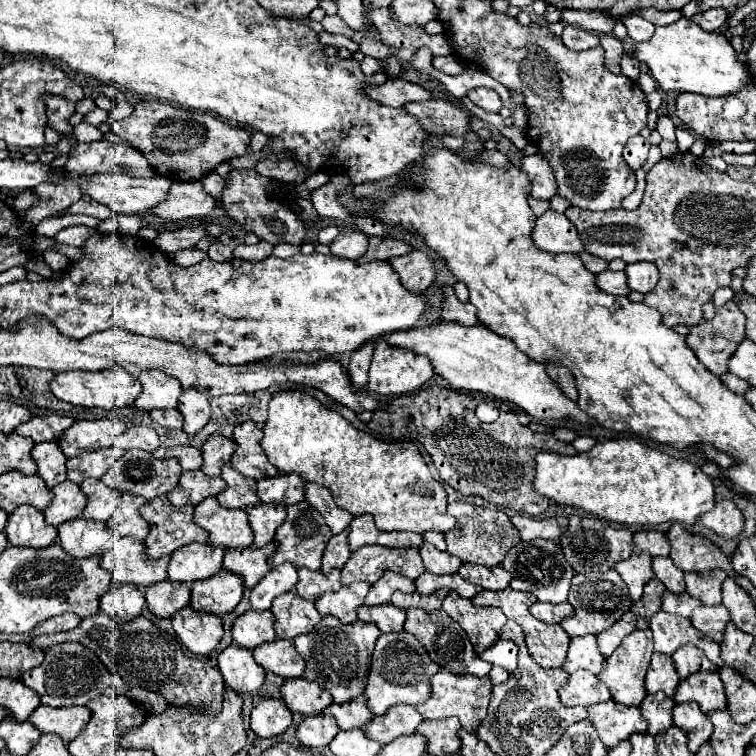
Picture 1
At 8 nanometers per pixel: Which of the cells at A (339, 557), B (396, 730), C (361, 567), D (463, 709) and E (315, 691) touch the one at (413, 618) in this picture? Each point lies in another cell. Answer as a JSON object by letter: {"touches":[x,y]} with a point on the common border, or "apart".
{"A":"apart","B":"apart","C":"apart","D":{"touches":[462,675]},"E":"apart"}

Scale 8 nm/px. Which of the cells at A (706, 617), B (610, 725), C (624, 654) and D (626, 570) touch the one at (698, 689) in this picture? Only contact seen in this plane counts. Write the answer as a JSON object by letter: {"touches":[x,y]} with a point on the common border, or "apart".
{"A":"apart","B":"apart","C":"apart","D":"apart"}

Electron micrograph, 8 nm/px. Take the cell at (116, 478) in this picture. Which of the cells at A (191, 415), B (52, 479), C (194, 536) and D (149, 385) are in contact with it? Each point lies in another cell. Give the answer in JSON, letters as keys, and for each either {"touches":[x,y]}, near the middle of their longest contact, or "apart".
{"A":"apart","B":"apart","C":{"touches":[156,497]},"D":"apart"}

